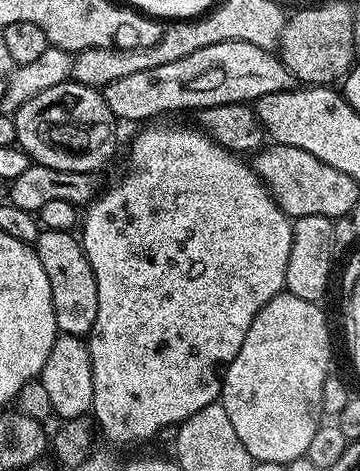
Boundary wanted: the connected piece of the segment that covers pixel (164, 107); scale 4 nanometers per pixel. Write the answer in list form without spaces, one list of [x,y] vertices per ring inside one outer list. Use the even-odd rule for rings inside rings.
[[[228,41],[211,43],[211,47],[202,47],[184,59],[175,59],[175,63],[163,63],[163,67],[115,79],[115,83],[105,85],[103,92],[107,107],[118,122],[149,123],[160,118],[157,117],[160,113],[177,113],[180,109],[200,111],[227,103],[256,103],[263,95],[295,89],[298,85],[293,72],[274,52],[255,47],[255,43]]]

